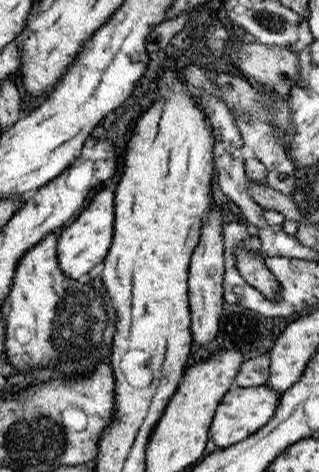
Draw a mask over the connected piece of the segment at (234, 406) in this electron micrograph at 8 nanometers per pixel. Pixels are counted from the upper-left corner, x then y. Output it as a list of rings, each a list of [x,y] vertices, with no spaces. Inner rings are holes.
[[[268,385],[231,388],[220,399],[216,407],[213,421],[209,428],[209,438],[218,449],[226,449],[228,446],[243,442],[272,420],[280,397],[279,392],[276,392]]]

